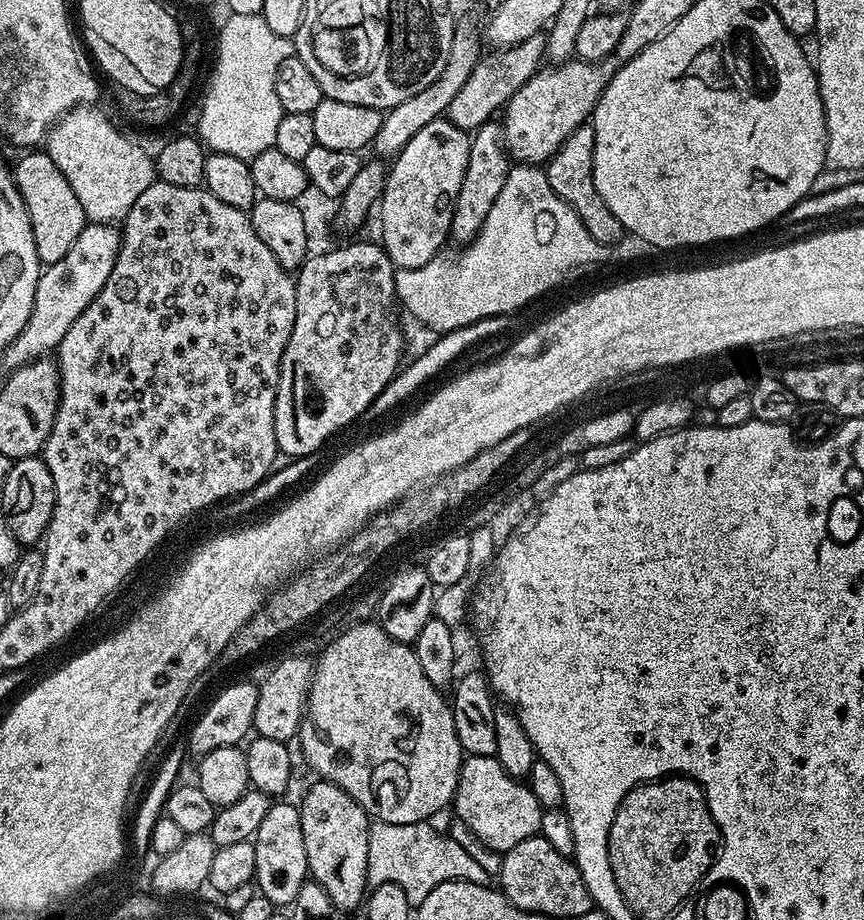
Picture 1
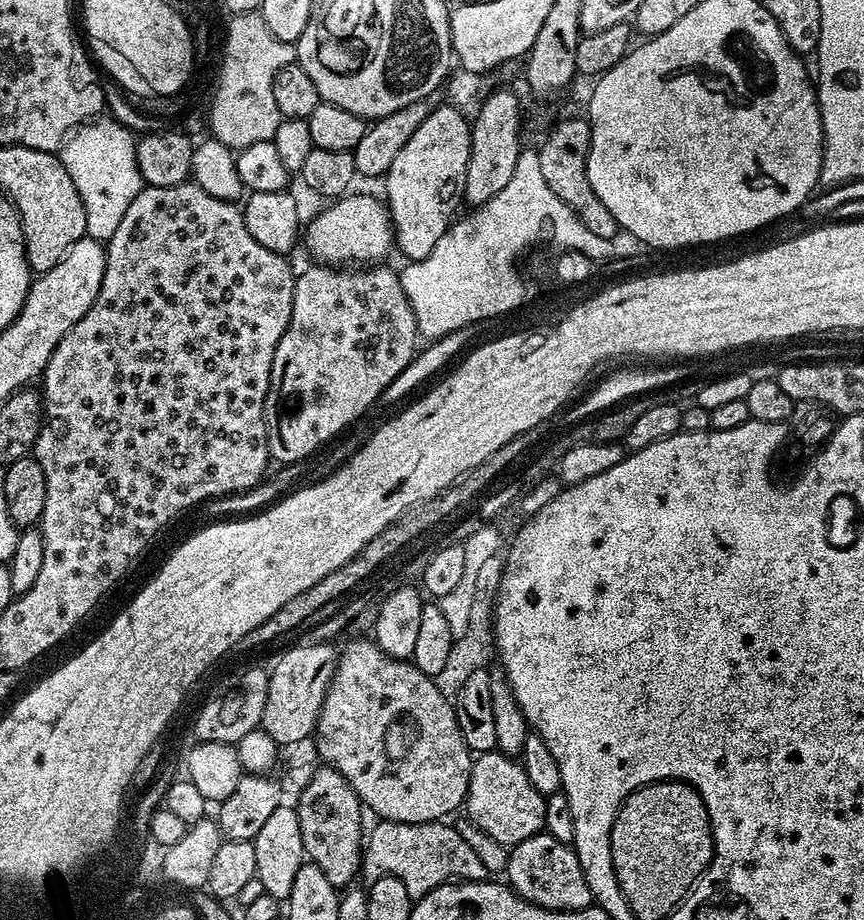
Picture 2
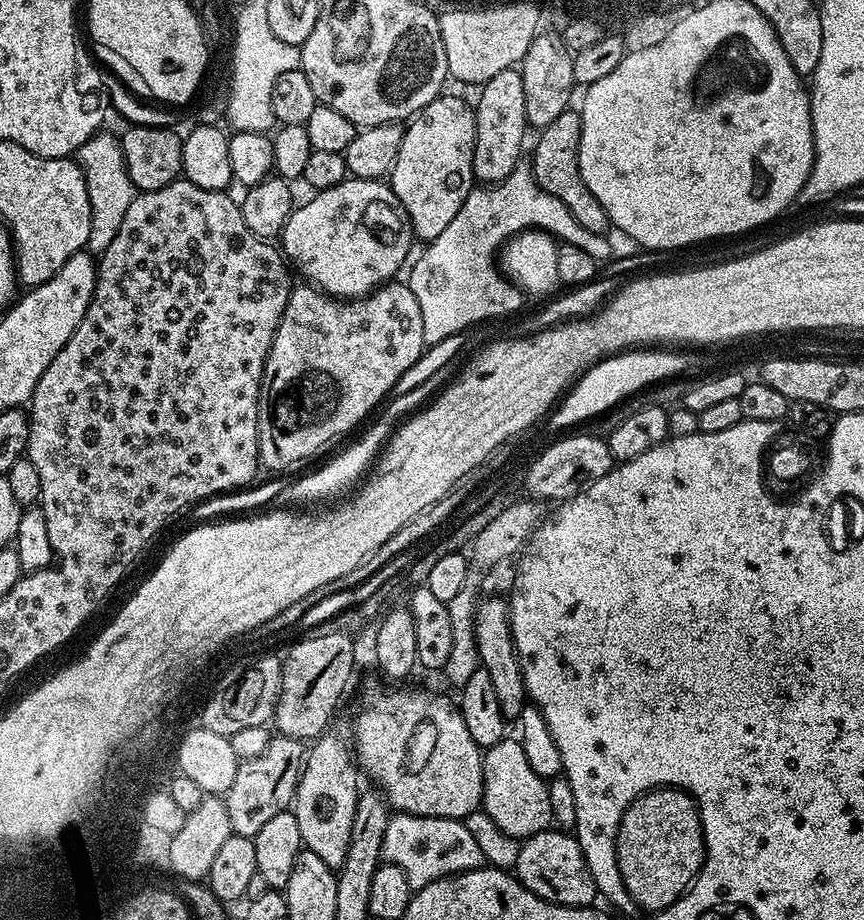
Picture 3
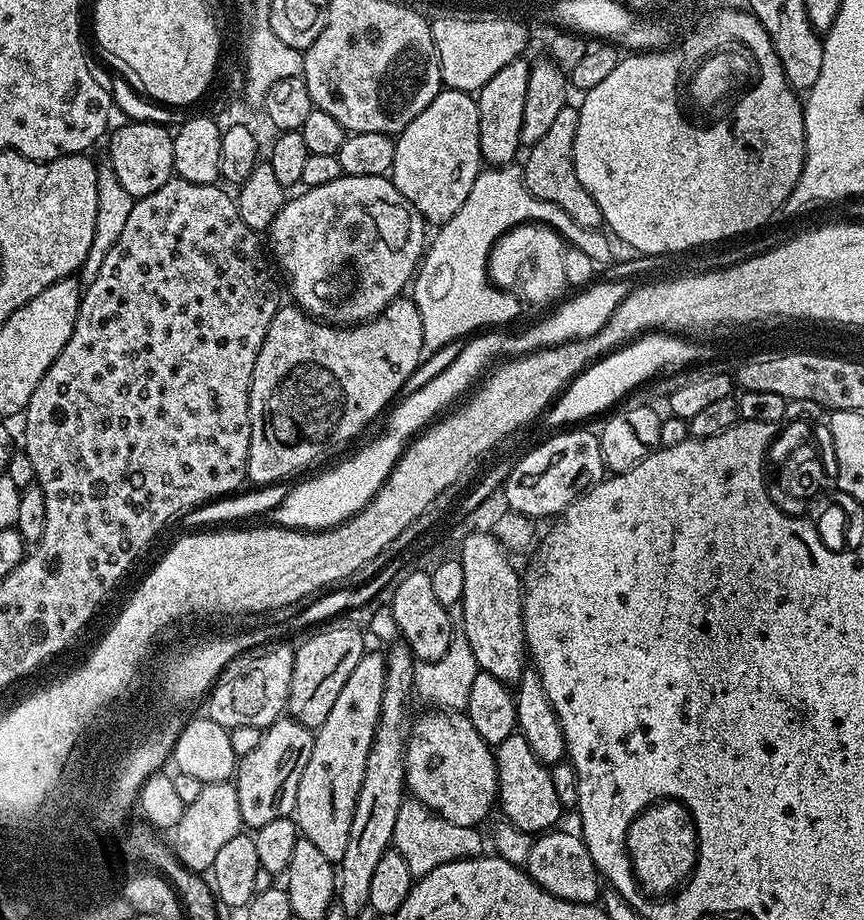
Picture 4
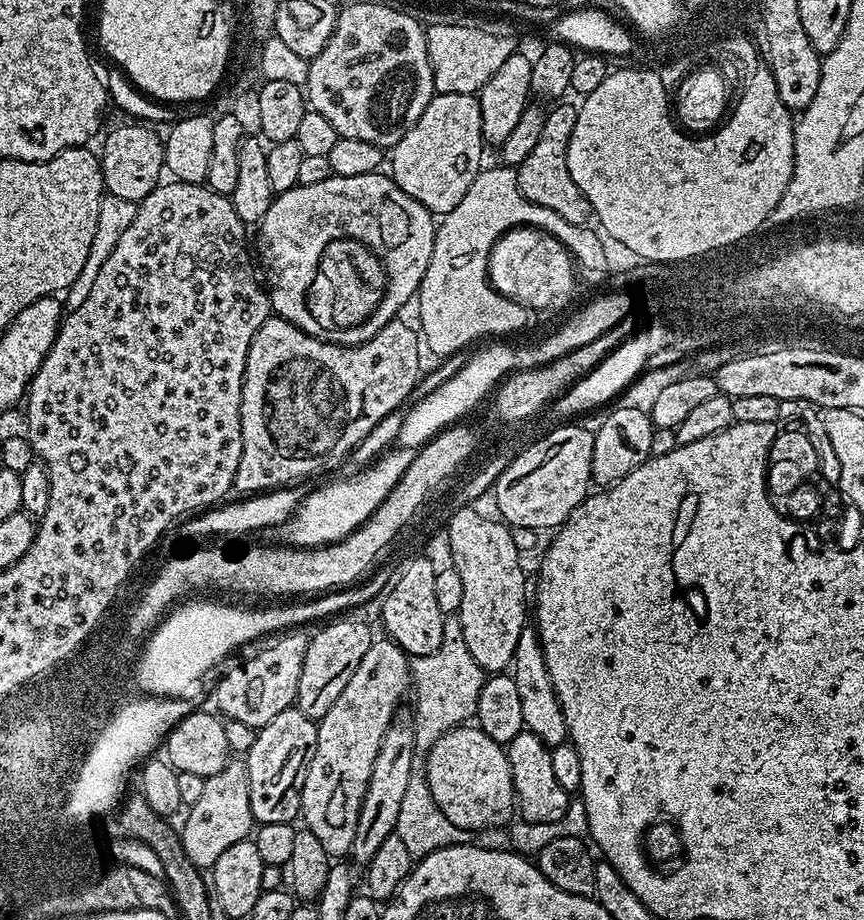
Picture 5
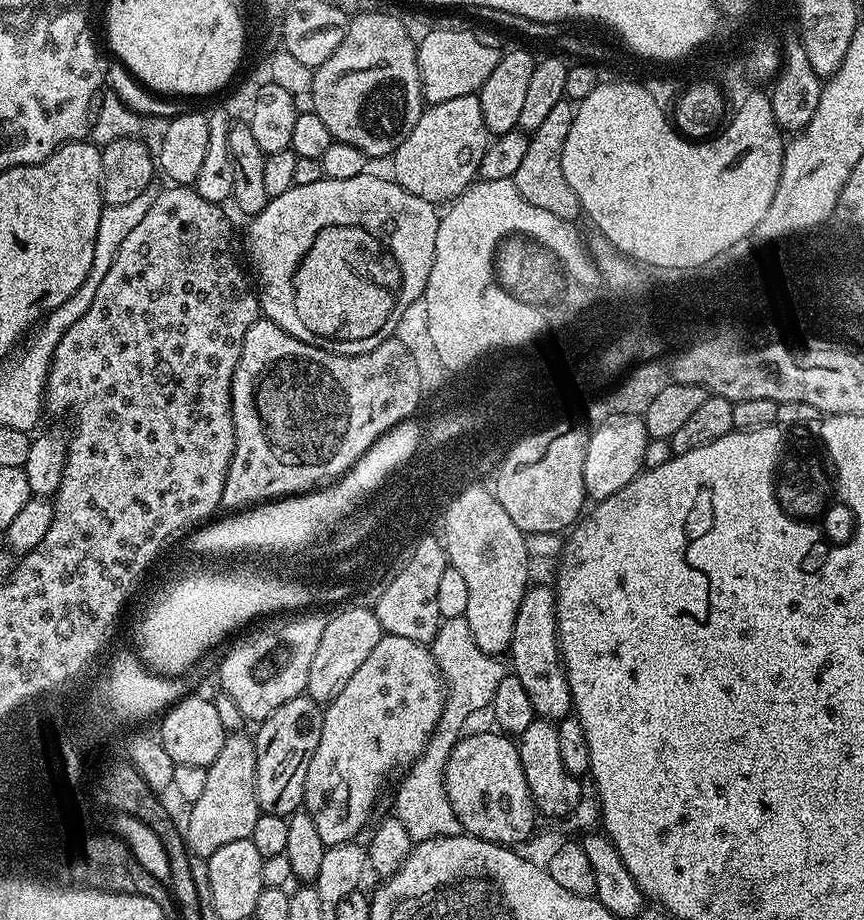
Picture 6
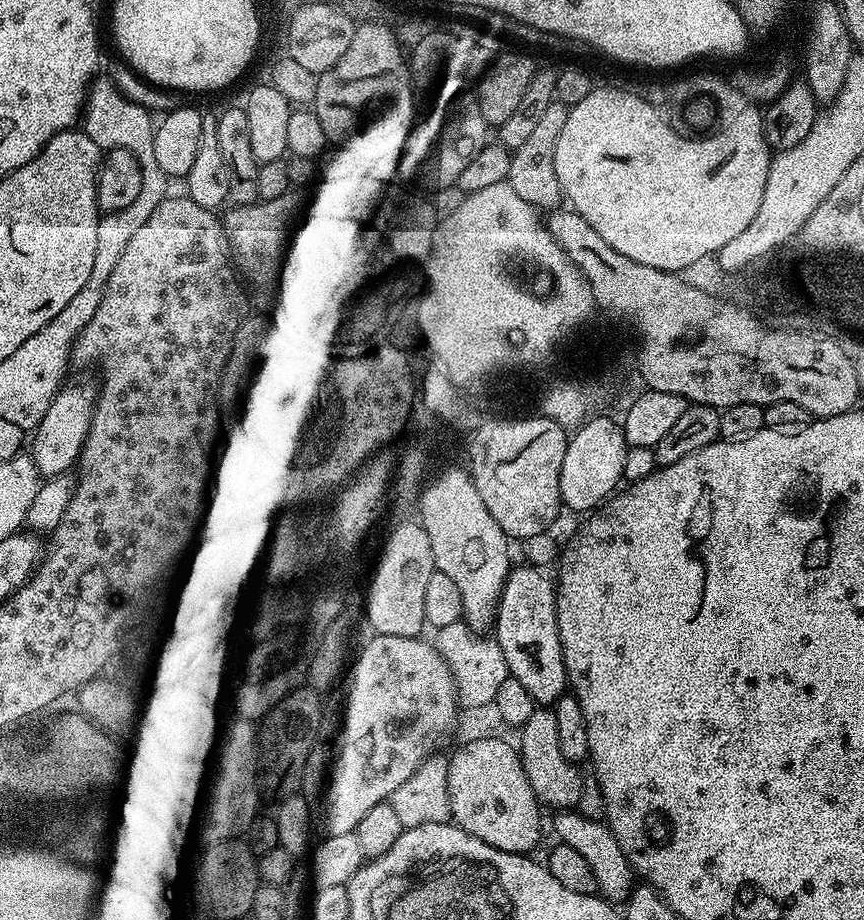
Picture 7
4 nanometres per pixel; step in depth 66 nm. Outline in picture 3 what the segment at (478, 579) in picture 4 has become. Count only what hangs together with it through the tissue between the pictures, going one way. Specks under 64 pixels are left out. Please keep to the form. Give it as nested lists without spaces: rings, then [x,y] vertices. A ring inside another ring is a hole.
[[[489,595],[479,601],[475,616],[475,635],[479,667],[484,668],[486,674],[490,674],[490,682],[494,685],[494,698],[498,698],[498,706],[505,721],[519,721],[526,703],[526,693],[520,659],[516,656],[516,647],[512,641],[507,599],[499,595]]]

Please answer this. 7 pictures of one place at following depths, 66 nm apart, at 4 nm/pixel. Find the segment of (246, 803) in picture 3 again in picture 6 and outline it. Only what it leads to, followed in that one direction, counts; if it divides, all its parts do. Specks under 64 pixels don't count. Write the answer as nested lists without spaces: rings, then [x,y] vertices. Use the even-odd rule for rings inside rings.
[[[307,695],[295,696],[274,715],[263,721],[264,733],[260,745],[254,748],[256,757],[256,801],[261,813],[291,817],[304,803],[304,783],[310,758],[318,746],[322,708]]]

